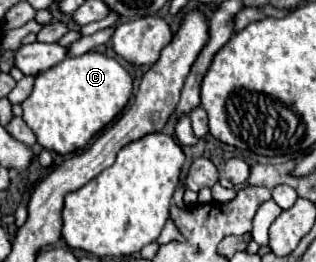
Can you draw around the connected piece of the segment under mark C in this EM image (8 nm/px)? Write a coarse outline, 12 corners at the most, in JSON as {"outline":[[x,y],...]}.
{"outline":[[88,51],[36,77],[24,121],[84,149],[126,107],[130,73]]}

